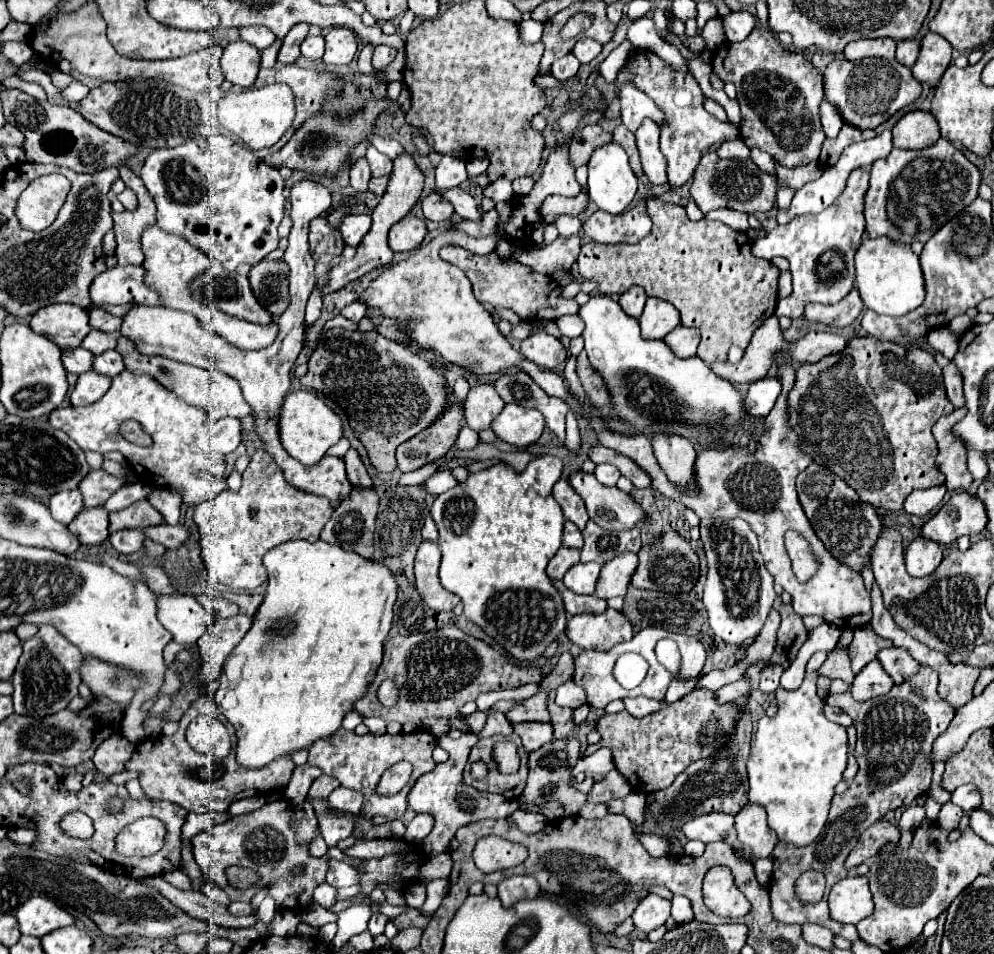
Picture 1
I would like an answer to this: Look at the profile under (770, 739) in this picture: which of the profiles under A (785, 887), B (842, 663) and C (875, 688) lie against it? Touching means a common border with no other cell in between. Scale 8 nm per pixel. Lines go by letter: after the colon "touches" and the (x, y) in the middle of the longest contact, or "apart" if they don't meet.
A: touches (819, 832)
B: touches (822, 663)
C: apart

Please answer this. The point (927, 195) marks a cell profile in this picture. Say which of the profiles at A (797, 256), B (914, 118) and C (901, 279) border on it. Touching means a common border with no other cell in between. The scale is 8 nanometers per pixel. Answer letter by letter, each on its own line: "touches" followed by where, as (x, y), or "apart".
A: touches (864, 204)
B: touches (919, 148)
C: touches (889, 237)

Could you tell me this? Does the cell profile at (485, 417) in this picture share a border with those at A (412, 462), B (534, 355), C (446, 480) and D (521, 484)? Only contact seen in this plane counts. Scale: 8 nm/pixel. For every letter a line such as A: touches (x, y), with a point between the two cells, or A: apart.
A: touches (463, 415)
B: apart
C: apart
D: apart

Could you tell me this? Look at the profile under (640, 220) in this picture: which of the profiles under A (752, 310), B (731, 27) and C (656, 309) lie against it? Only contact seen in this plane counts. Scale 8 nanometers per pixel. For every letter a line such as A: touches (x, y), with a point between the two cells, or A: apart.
A: touches (630, 243)
B: apart
C: apart

